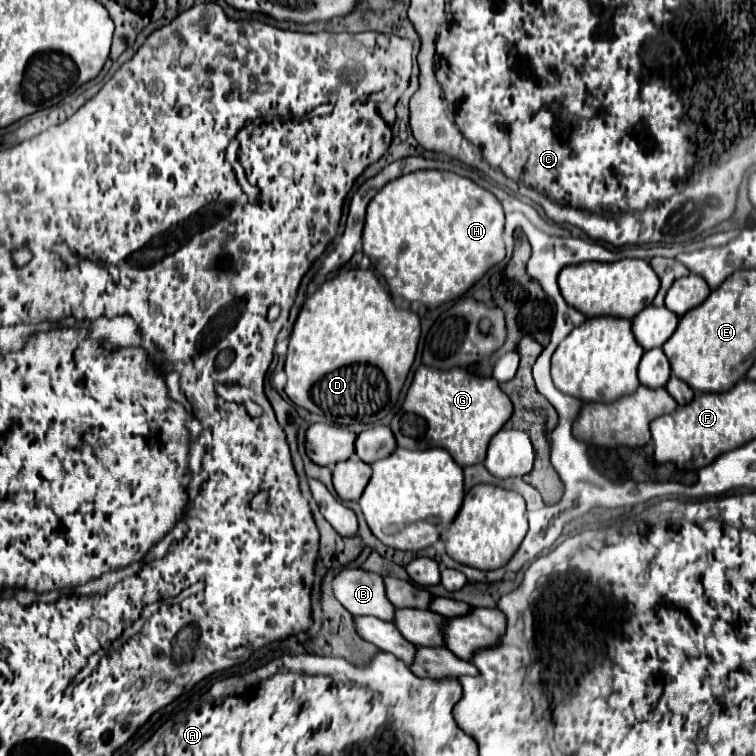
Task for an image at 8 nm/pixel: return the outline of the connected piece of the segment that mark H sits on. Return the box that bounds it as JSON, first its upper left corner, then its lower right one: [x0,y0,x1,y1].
[364,171,506,309]

